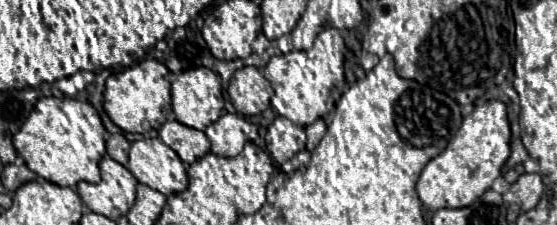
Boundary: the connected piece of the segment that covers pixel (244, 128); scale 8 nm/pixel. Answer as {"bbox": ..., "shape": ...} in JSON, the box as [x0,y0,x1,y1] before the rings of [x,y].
{"bbox":[206,113,258,156],"shape":[[[224,113],[218,122],[206,128],[212,152],[218,156],[238,156],[244,144],[258,138],[258,128],[238,113]]]}

